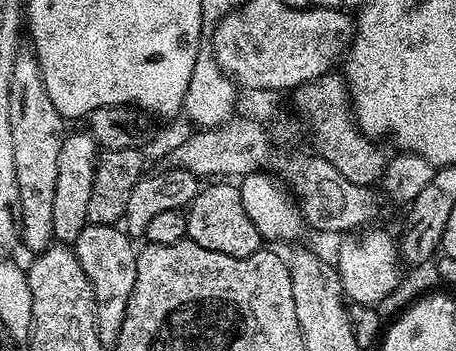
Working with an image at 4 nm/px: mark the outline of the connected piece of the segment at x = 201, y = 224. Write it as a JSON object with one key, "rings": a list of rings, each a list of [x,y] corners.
{"rings":[[[210,186],[199,189],[190,202],[190,211],[184,214],[185,237],[189,241],[200,244],[200,248],[208,248],[212,252],[224,252],[224,256],[252,256],[263,249],[264,239],[258,234],[256,224],[248,220],[248,212],[244,212],[244,200],[241,189],[234,186]]]}

